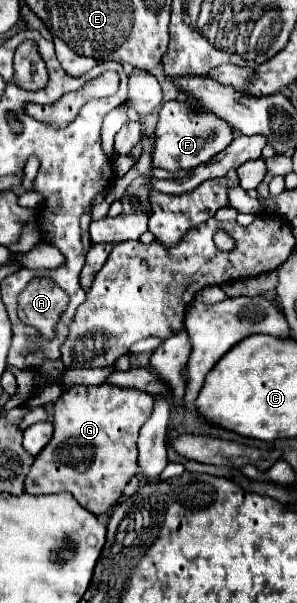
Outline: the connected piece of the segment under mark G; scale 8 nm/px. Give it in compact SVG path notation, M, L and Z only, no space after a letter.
M73 386L63 392L55 402L55 434L51 442L35 458L31 472L25 478L25 492L29 494L53 494L69 492L75 500L99 516L109 512L121 498L125 484L137 474L137 436L145 420L153 412L155 398L147 392L135 388L117 388L117 386Z

